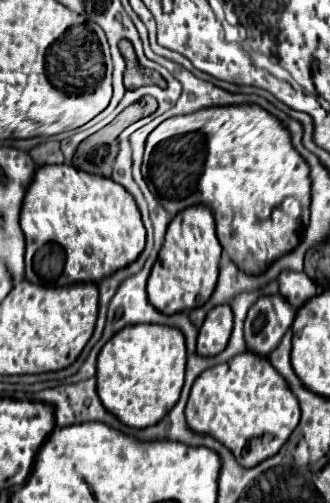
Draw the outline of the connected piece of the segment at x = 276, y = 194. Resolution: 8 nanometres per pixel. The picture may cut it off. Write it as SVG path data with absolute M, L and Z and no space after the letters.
M256 103L206 107L162 121L146 137L142 175L170 215L176 215L190 205L208 205L216 219L216 235L222 249L240 265L242 271L248 273L260 273L282 253L286 255L296 247L300 231L308 225L308 163L292 147L290 131L280 123L280 119Z

